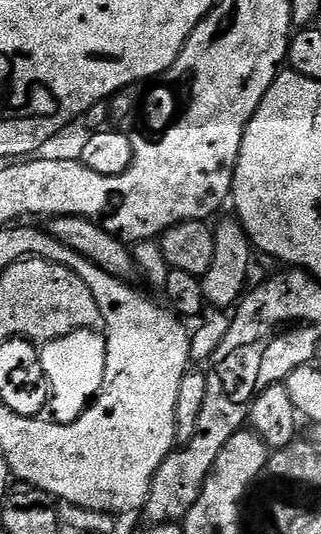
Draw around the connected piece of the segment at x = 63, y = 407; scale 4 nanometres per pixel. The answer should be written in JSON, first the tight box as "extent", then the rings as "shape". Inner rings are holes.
{"extent":[43,317,109,430],"shape":[[[105,317],[101,328],[93,328],[91,324],[77,326],[65,334],[59,334],[55,342],[43,348],[43,364],[47,374],[55,386],[55,412],[61,420],[69,420],[67,424],[51,424],[61,426],[61,430],[69,430],[69,426],[81,426],[93,410],[97,410],[97,402],[105,398],[105,382],[109,382],[109,318]],[[71,383],[81,386],[81,394]]]}

